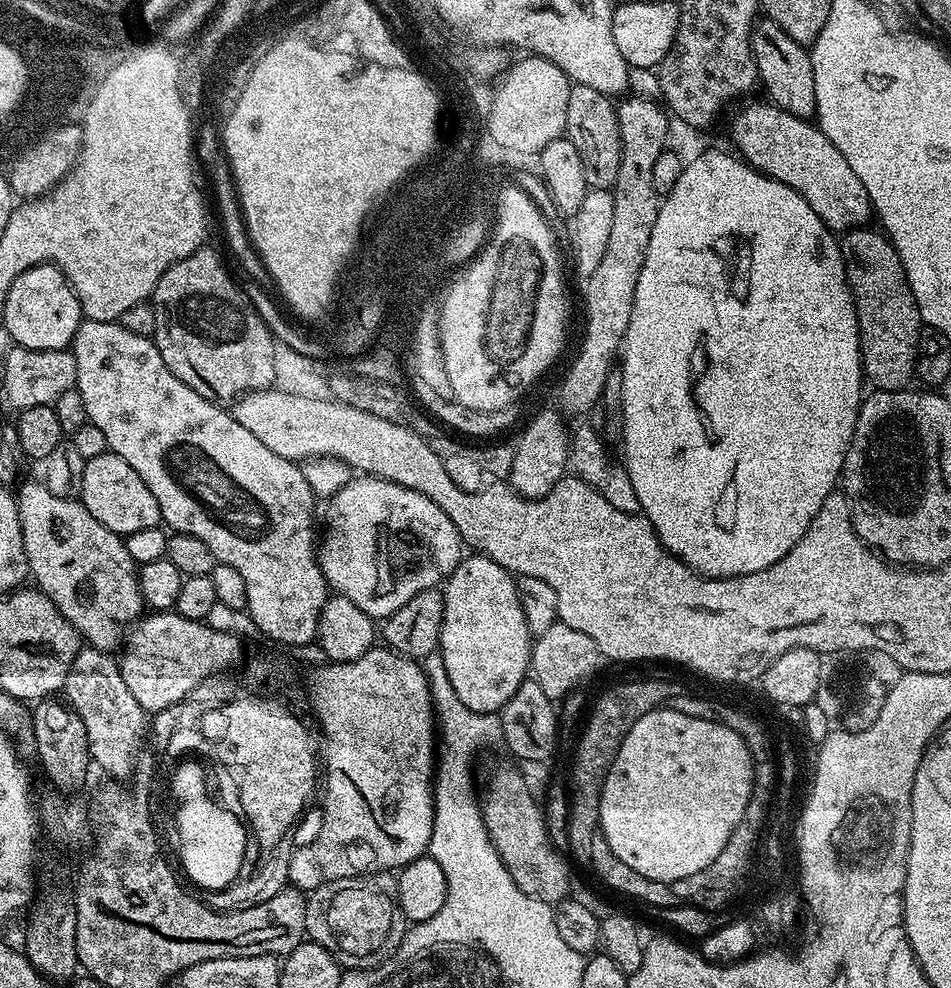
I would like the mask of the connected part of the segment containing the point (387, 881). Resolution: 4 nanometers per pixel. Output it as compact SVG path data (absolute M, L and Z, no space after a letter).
M370 872L363 876L341 876L311 889L306 906L306 936L332 952L341 969L374 968L387 960L402 942L410 924L398 902L396 876L392 872Z

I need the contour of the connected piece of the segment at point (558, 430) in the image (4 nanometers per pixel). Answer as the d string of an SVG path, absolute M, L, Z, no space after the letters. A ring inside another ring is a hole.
M548 408L545 412L538 413L525 426L520 441L514 444L510 487L526 500L537 500L550 494L550 490L554 490L558 481L564 479L569 467L570 432L568 428L564 429L565 417L557 412Z

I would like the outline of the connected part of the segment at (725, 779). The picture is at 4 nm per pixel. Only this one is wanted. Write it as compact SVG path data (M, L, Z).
M672 706L653 709L630 726L605 773L599 835L630 870L669 886L678 878L690 878L690 874L706 870L744 818L754 781L751 754L742 737L718 721L692 718L676 712Z

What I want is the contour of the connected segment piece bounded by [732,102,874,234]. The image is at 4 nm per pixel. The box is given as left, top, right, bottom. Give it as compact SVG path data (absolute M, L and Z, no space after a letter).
M763 102L764 104L748 104L745 108L740 108L736 112L736 117L732 120L732 140L740 147L739 155L743 157L747 163L753 168L764 173L765 176L772 176L776 180L780 180L786 186L790 186L794 190L798 190L806 198L806 202L810 202L814 214L818 214L818 218L822 218L822 222L831 228L833 233L843 234L850 228L863 228L873 219L874 213L872 203L866 194L866 186L862 186L862 182L858 182L858 174L854 174L854 170L850 170L850 162L846 162L846 158L842 158L842 154L838 150L838 146L834 146L834 142L830 142L830 138L826 138L826 134L812 120L803 120L794 114L790 114L786 110L782 110L777 104L771 102Z

